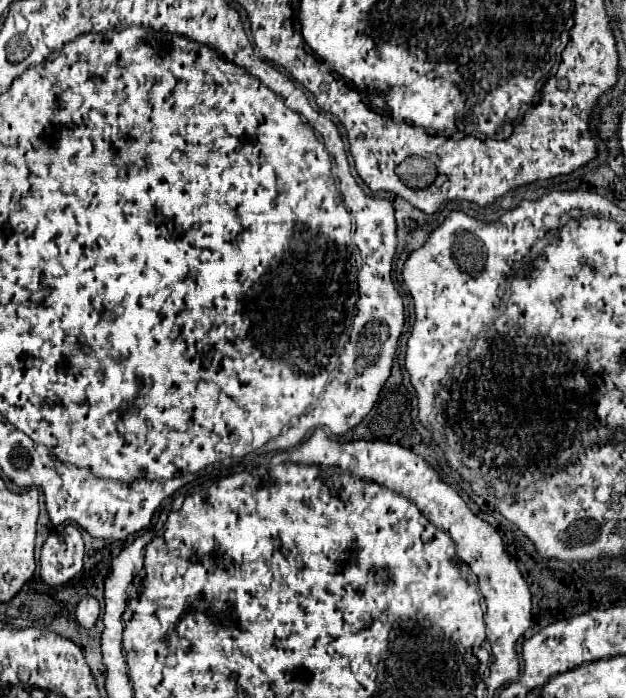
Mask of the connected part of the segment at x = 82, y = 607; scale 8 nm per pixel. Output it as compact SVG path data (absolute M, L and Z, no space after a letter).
M83 596L81 602L77 604L77 622L85 628L91 628L95 624L95 620L99 618L99 600L93 596Z

